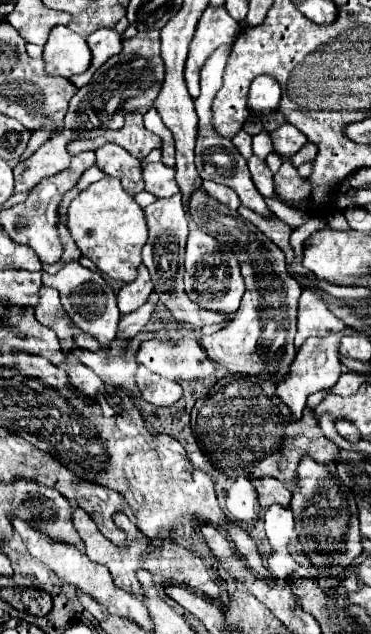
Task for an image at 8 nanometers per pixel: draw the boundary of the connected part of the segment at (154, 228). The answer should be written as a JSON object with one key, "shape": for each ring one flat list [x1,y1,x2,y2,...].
{"shape":[[175,194,171,198,161,198,161,200,153,202,151,206,147,206,145,218,147,218,147,226,149,226,149,240,147,240,147,246,143,248,143,264,151,274,153,290,161,296,159,300,171,310,173,318,177,322,189,322,199,328,211,326,211,324,223,324,223,322,231,320,233,314,219,314,219,312,205,310,197,302,191,302,183,290,183,276,185,276,183,250,185,250,185,242,187,242,187,234,189,234,189,228,187,228,189,220,183,210,181,194]]}

